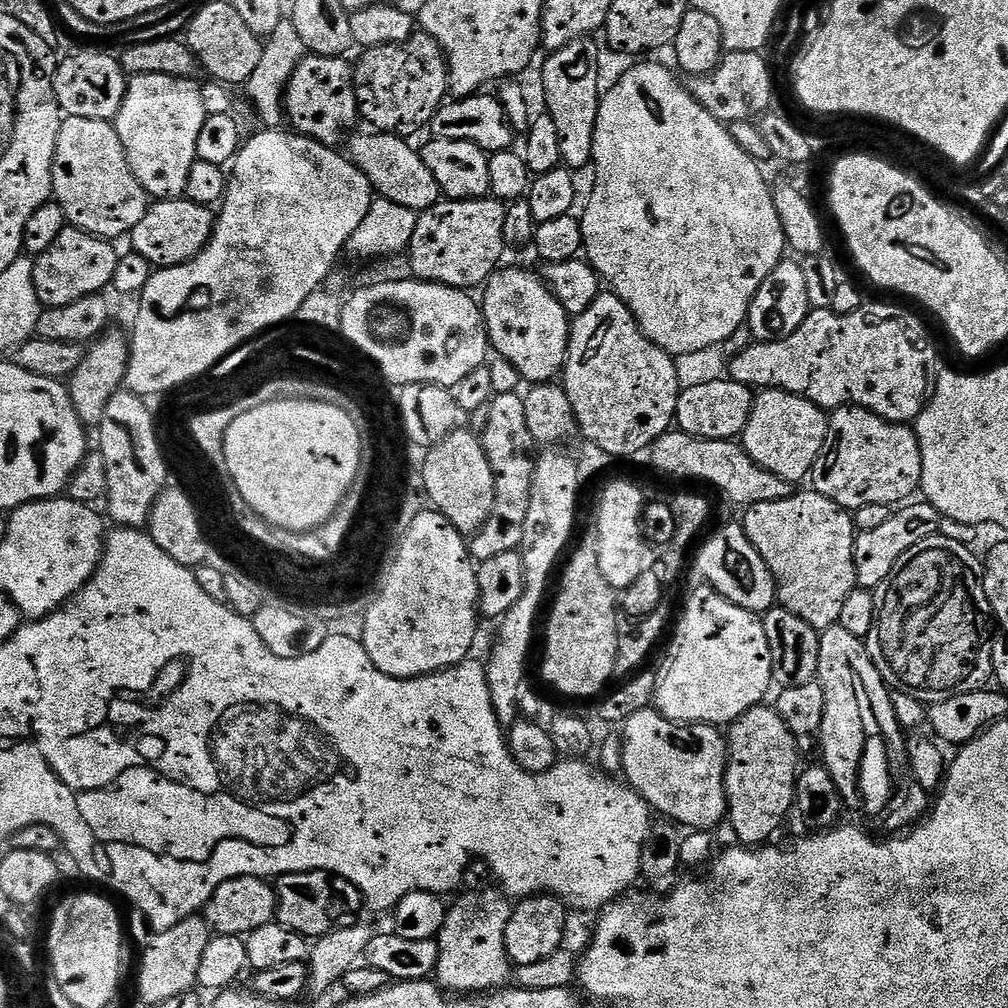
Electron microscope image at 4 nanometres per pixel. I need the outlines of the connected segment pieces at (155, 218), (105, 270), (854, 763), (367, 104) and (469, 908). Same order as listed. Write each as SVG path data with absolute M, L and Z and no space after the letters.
M186 198L157 200L130 233L130 248L156 268L173 268L194 259L210 242L217 224L213 209L198 206L198 202L190 202Z
M66 226L58 239L42 255L34 259L34 290L38 290L38 298L44 308L54 306L70 306L70 302L78 302L78 298L94 296L105 291L112 283L114 270L118 270L121 253L116 252L117 245L113 241L105 240L99 236L92 236L81 228Z
M839 626L820 632L818 683L824 687L826 694L826 710L822 716L822 730L818 741L819 751L824 751L822 763L830 770L830 774L834 774L834 782L840 793L844 795L845 801L856 802L859 801L860 792L864 788L860 774L866 771L866 761L869 758L884 758L888 752L887 746L881 744L887 738L888 732L883 728L884 716L880 713L880 704L889 705L892 701L892 692L869 658L865 641L861 637L850 634L850 630Z
M417 30L406 42L366 48L359 54L354 75L361 117L368 119L376 132L388 132L392 136L412 138L419 128L427 129L450 92L448 63L438 42L430 34Z
M499 887L496 888L480 888L477 892L468 892L460 901L455 905L454 903L449 907L448 917L446 922L442 926L440 935L438 937L438 943L440 946L440 954L438 956L438 966L434 973L435 979L438 981L441 988L447 990L452 994L487 994L489 992L495 992L509 983L508 975L514 971L513 965L508 959L508 951L506 950L506 926L510 922L512 917L512 910L514 907L513 901L509 899L507 895Z

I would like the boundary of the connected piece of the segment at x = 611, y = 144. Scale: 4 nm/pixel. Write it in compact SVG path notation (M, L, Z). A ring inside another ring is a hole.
M636 62L632 69L613 86L612 89L603 93L600 109L598 110L598 122L596 123L596 129L594 130L594 146L592 147L592 164L594 169L596 168L596 185L592 188L592 197L588 200L588 205L584 208L584 216L579 217L580 225L582 226L582 238L584 239L584 247L582 249L583 255L586 257L592 269L600 275L601 281L617 296L620 301L626 305L632 312L632 316L638 323L640 323L640 329L643 330L648 337L650 337L658 347L664 352L670 353L674 358L682 354L691 354L694 351L703 350L708 346L712 346L715 343L726 342L730 338L730 334L738 330L746 324L748 318L748 307L750 302L754 298L754 294L758 290L758 286L762 286L762 282L766 282L766 278L774 270L774 266L778 266L780 261L785 259L786 256L786 243L782 230L782 223L778 218L778 211L775 210L774 198L772 197L773 189L770 184L764 181L764 176L760 173L761 165L750 159L745 152L740 149L738 142L734 142L731 131L720 121L715 120L707 110L701 106L698 101L692 96L691 91L687 87L684 88L680 85L681 77L677 75L671 67L663 68L660 64L640 64L644 62Z

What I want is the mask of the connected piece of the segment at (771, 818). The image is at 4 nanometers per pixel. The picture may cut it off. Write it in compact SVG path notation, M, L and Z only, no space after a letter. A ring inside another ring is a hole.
M757 706L732 721L726 732L728 745L728 769L724 775L724 789L728 795L727 823L732 823L741 845L764 846L784 824L788 811L793 811L796 803L796 777L801 771L802 753L796 747L794 734L790 732L784 719L776 713L775 707Z

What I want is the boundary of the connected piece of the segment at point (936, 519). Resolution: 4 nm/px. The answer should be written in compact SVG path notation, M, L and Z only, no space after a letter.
M909 503L907 506L893 511L890 522L877 526L874 530L861 532L855 537L853 556L856 566L856 583L859 587L869 590L876 590L876 587L879 589L894 570L898 558L902 558L902 554L906 554L906 550L910 550L910 546L918 546L918 542L939 533L942 523L940 511L933 504L919 503Z

